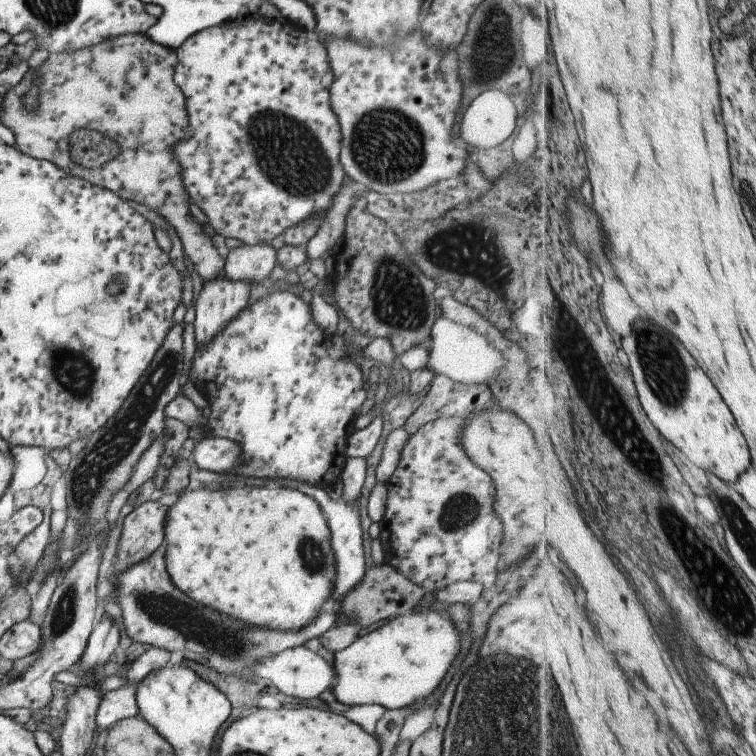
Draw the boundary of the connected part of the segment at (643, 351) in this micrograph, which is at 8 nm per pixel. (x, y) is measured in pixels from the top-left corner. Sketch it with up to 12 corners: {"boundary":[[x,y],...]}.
{"boundary":[[660,323],[619,343],[664,438],[735,485],[750,448],[712,378]]}

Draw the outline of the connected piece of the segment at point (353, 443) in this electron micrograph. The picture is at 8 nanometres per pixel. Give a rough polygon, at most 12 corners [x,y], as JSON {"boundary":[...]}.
{"boundary":[[383,416],[345,442],[346,458],[363,460],[380,442]]}

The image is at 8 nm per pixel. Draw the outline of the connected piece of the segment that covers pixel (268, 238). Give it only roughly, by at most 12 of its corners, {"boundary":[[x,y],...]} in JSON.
{"boundary":[[314,29],[190,35],[172,152],[242,245],[322,222],[346,173]]}

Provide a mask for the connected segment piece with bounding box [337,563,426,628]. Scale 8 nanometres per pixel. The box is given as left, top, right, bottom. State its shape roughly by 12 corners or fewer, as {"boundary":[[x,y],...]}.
{"boundary":[[374,563],[337,607],[367,628],[419,607],[426,590]]}

